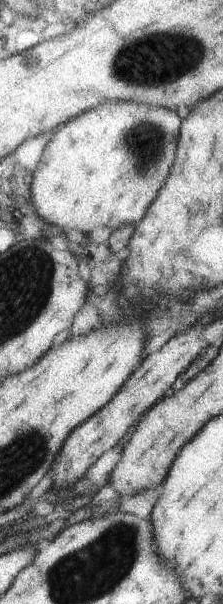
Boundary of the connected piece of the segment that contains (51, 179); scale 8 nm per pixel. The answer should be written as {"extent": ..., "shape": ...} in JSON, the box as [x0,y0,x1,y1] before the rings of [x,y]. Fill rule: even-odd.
{"extent":[26,101,181,236],"shape":[[[103,101],[57,127],[52,138],[45,143],[35,169],[26,179],[30,185],[28,198],[36,217],[66,234],[79,236],[88,235],[92,229],[104,225],[112,230],[136,225],[169,174],[180,124],[181,119],[176,112],[166,108],[134,102]]]}

